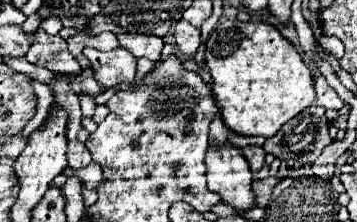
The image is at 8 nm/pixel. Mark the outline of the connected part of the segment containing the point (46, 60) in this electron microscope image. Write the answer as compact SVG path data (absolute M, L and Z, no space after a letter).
M43 28L35 32L33 44L25 56L31 64L49 68L61 74L77 74L79 62L67 52L67 42L61 36L49 36Z

